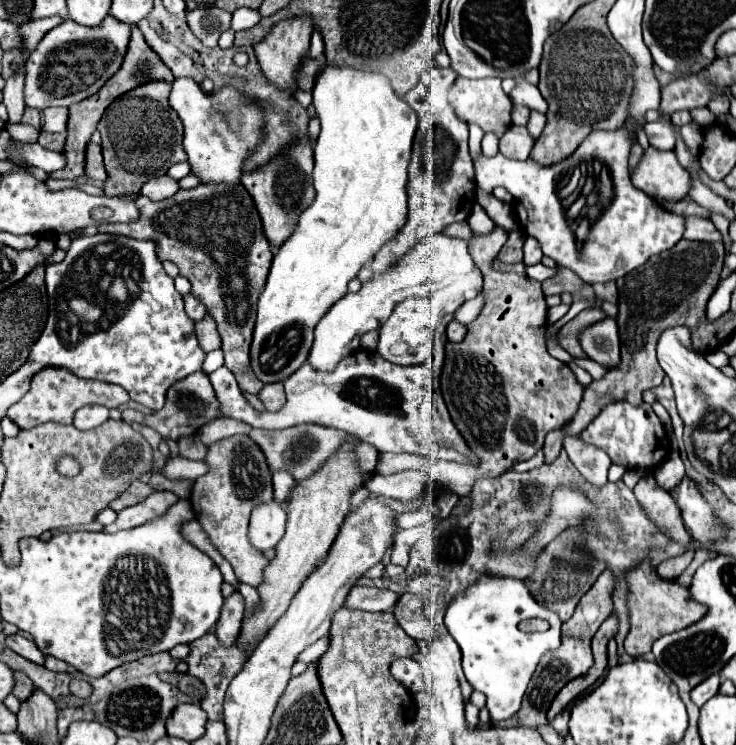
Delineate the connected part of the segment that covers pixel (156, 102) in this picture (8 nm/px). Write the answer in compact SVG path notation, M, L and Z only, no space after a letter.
M151 80L141 84L117 98L101 118L97 130L103 140L101 148L107 172L103 186L105 196L139 194L141 186L149 178L163 176L169 166L187 160L187 154L183 152L181 120L167 102L169 90L171 84L167 80Z

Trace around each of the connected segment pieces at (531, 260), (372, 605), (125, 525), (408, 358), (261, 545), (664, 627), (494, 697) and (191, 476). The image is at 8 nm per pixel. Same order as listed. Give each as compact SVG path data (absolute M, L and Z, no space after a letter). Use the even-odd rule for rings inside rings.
M527 238L525 240L525 246L523 246L523 252L525 252L525 264L527 266L531 266L531 264L537 264L537 262L541 262L541 256L543 256L543 252L541 252L541 246L539 246L539 242L535 240L535 238Z
M353 586L345 604L357 610L365 610L365 612L387 612L387 610L393 610L397 600L399 600L399 594L391 590Z
M153 492L143 502L117 512L117 520L111 526L105 526L105 532L131 530L131 528L143 526L143 524L163 516L177 500L179 498L173 492Z
M407 298L399 302L393 308L393 314L389 316L389 320L379 328L377 352L391 364L399 364L399 366L425 364L431 356L431 342L433 342L433 332L427 328L427 322L425 322L427 318L429 318L429 308L425 298Z
M277 500L257 506L251 512L251 522L249 522L251 546L261 552L275 548L285 534L285 524L287 524L287 514Z
M645 558L639 566L627 570L625 574L627 582L627 610L629 610L629 624L631 630L625 638L625 652L633 658L651 652L651 646L657 638L663 634L671 634L677 630L683 630L697 620L701 620L707 614L707 606L699 604L697 600L691 600L691 592L685 586L679 586L673 580L661 578L657 574L657 568L651 564L651 558Z
M479 574L475 584L467 586L447 604L445 626L463 652L463 672L467 682L473 690L487 696L485 708L489 710L491 726L495 726L495 722L509 720L521 708L521 700L539 660L561 646L559 616L541 606L521 578ZM525 618L543 618L551 628L539 634L521 632L517 624Z
M173 456L159 470L169 480L195 480L207 472L207 464L203 460L187 460L181 456Z

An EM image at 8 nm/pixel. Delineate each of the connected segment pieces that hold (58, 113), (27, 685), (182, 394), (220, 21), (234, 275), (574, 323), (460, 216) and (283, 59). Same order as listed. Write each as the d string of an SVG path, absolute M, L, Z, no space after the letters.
M67 106L47 108L47 110L43 110L43 114L45 114L43 130L47 130L47 132L65 132L67 130L67 118L69 118Z
M13 672L15 674L15 688L13 688L13 694L19 698L19 700L27 700L27 694L33 692L33 684L31 684L31 678L23 672Z
M197 370L193 372L191 376L175 382L169 392L167 392L167 402L165 406L159 410L159 412L153 412L153 414L143 414L139 410L123 410L123 420L125 422L141 422L141 424L147 424L151 426L153 430L157 430L163 438L181 438L181 436L191 436L197 432L197 428L201 428L203 424L215 420L219 414L215 412L215 392L211 388L211 382L209 382L209 376L203 372L203 370Z
M199 8L187 12L187 24L203 44L217 46L221 32L229 30L231 26L231 14L219 8Z
M199 184L187 192L179 190L161 202L139 196L137 204L141 210L139 222L101 224L97 230L135 240L153 240L159 260L177 264L179 274L191 282L195 298L203 300L209 316L217 324L225 366L235 374L243 392L259 394L263 384L247 362L257 298L265 286L273 252L263 234L253 198L241 184Z
M583 310L583 314L579 314L579 316L575 316L573 320L569 320L569 322L559 330L559 334L557 334L559 346L561 346L563 350L567 350L573 358L585 356L585 352L581 350L579 340L577 340L579 330L587 326L587 318L583 318L583 316L587 316L587 310Z
M431 66L419 76L417 88L409 90L403 100L417 112L419 124L413 138L413 154L409 162L409 178L407 178L407 222L399 230L399 234L389 240L373 258L373 272L381 272L387 266L395 264L409 248L435 232L443 232L455 220L465 220L471 212L469 202L475 202L475 176L473 162L467 148L467 124L457 118L455 110L447 100L447 92L455 82L455 74L451 68L443 70Z
M295 16L289 20L277 22L271 32L257 44L253 44L255 56L263 68L263 74L271 78L271 82L283 90L289 90L295 86L295 68L299 66L299 60L303 58L303 52L309 50L309 40L313 32L313 22L307 16Z

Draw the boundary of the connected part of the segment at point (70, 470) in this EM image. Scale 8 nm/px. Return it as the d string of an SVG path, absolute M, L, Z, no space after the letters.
M67 456L67 458L63 458L59 462L59 472L65 474L65 476L75 476L79 472L79 466L77 466L77 462L71 456Z

